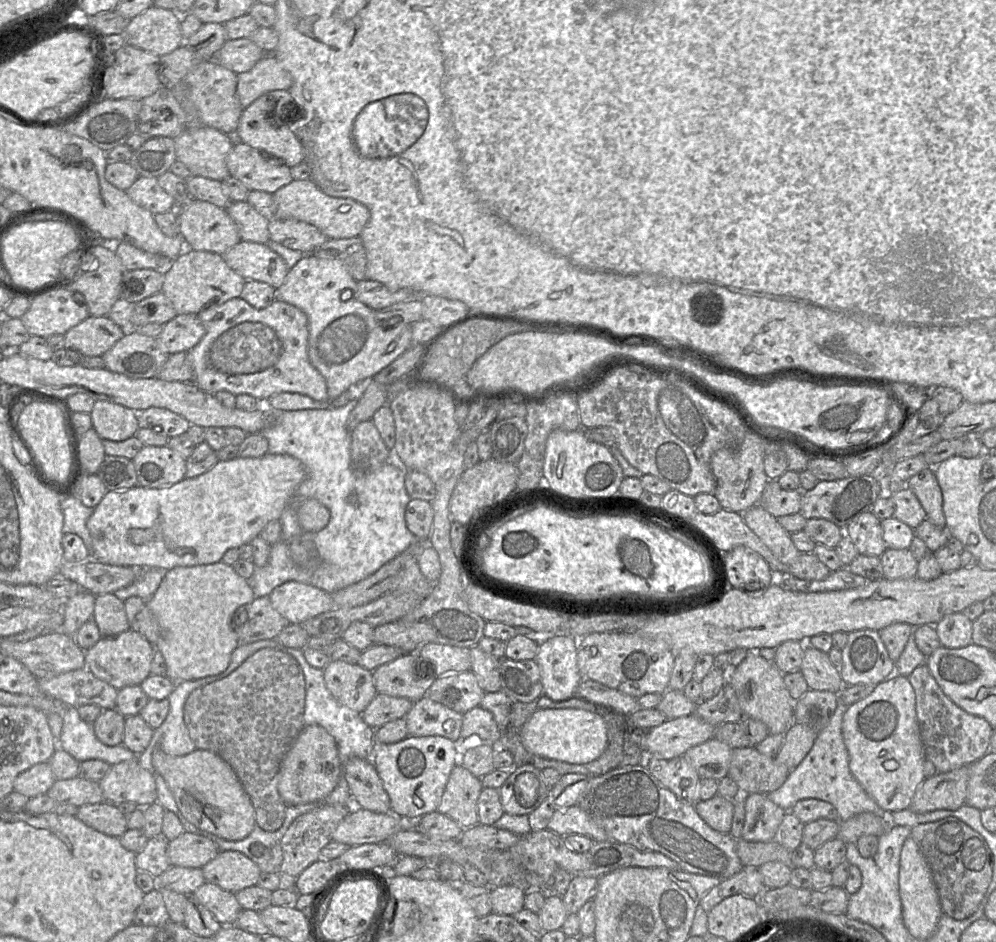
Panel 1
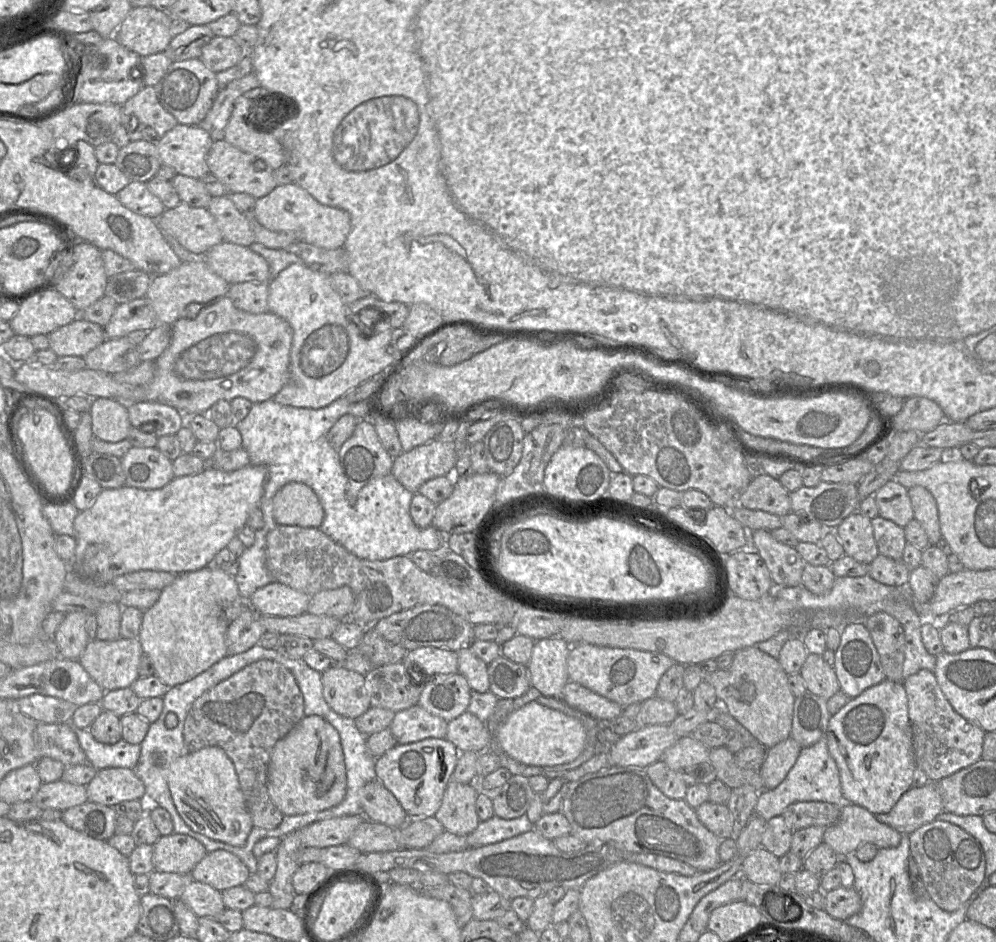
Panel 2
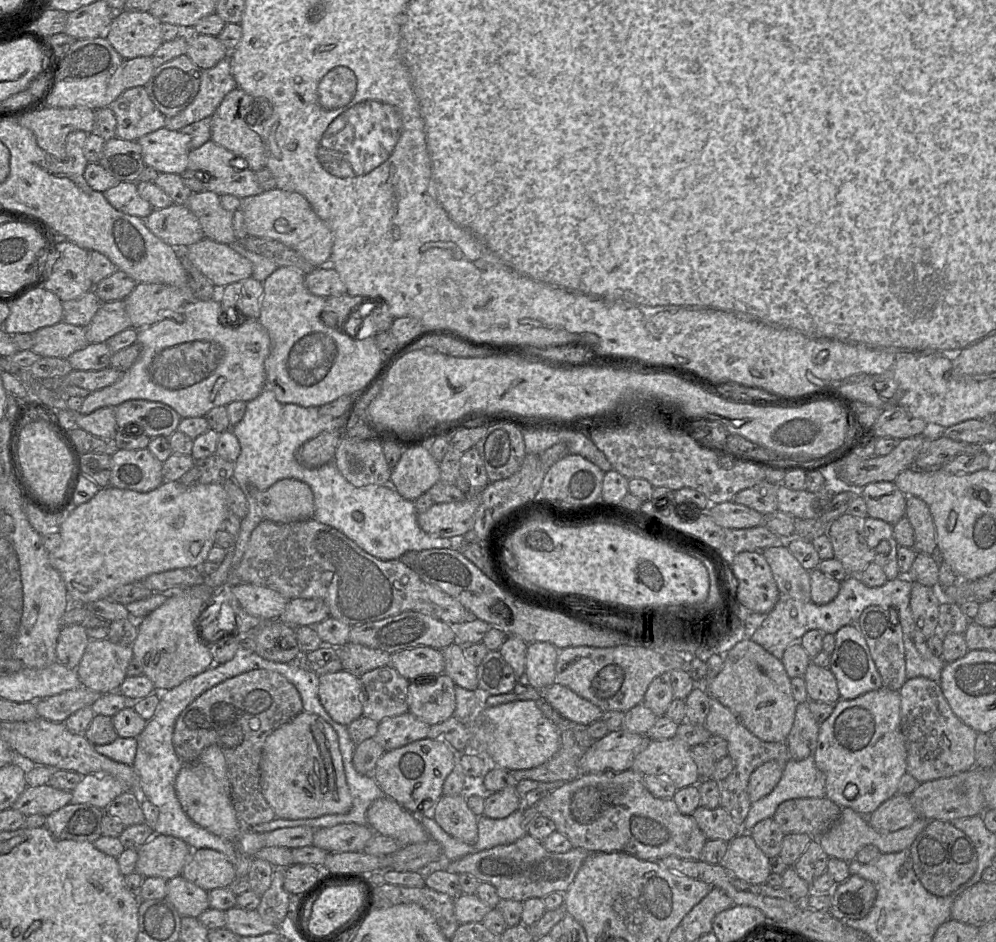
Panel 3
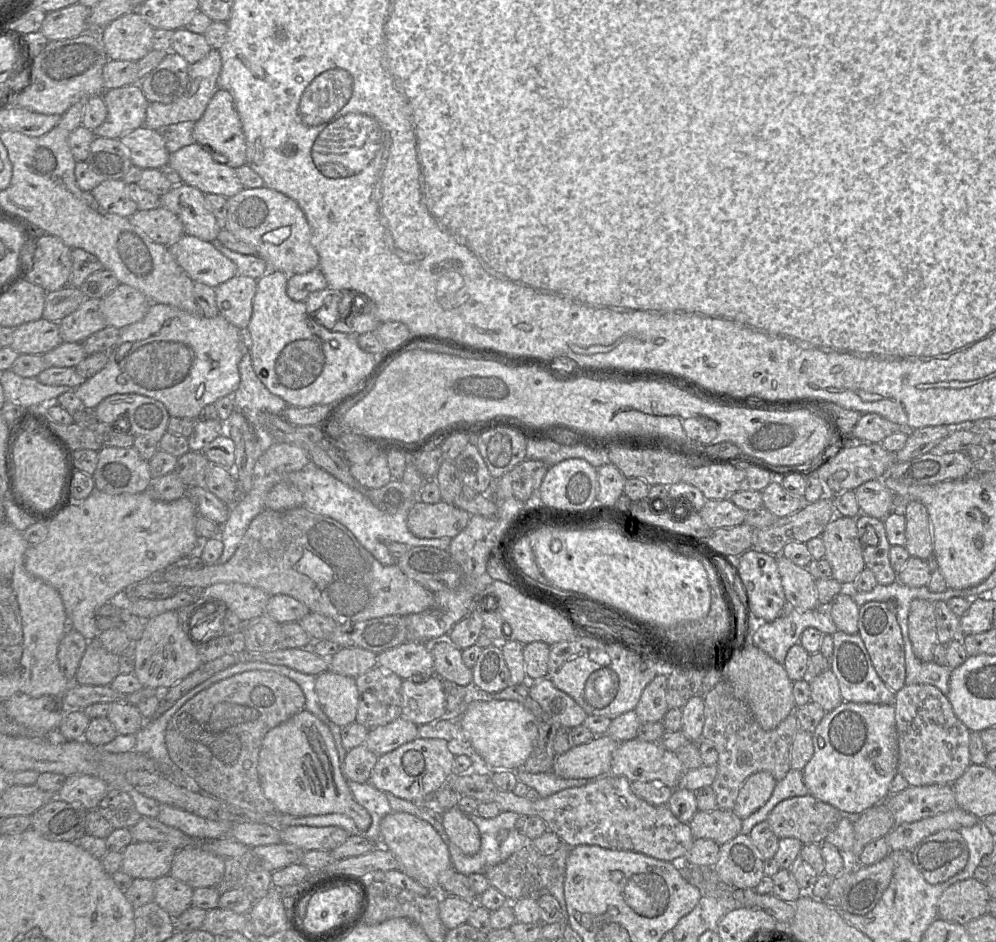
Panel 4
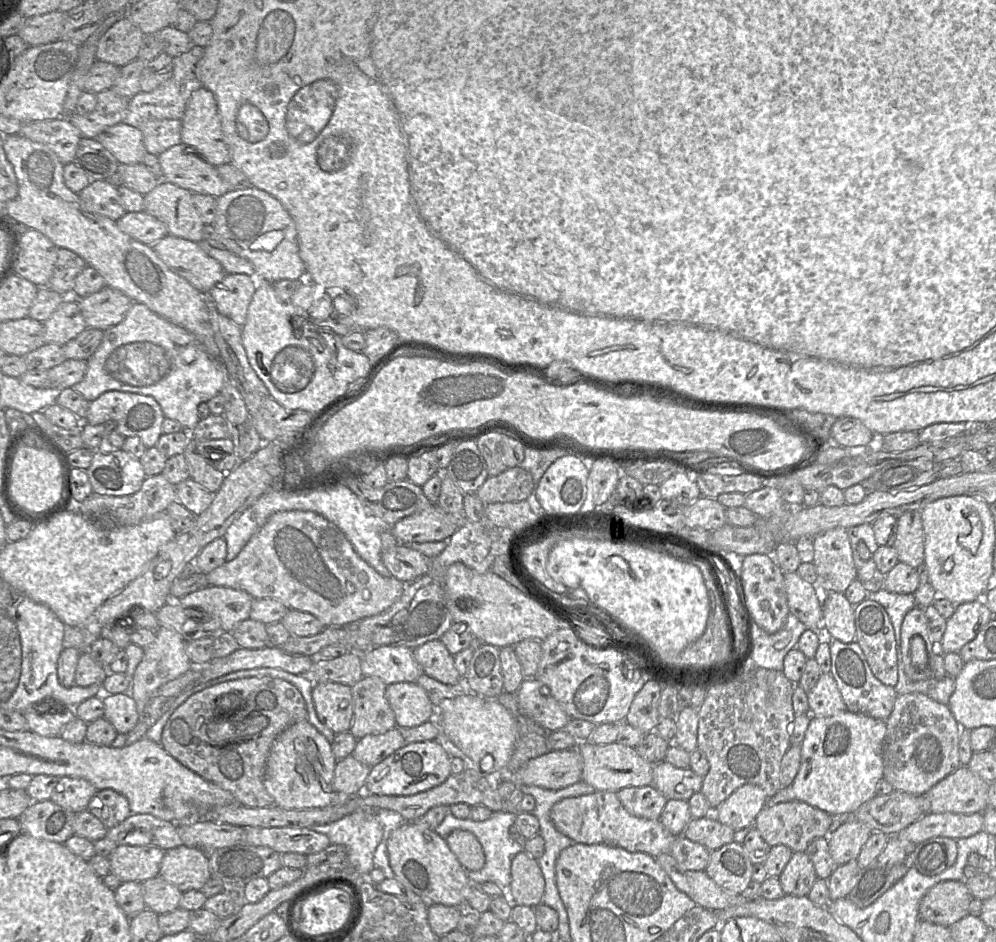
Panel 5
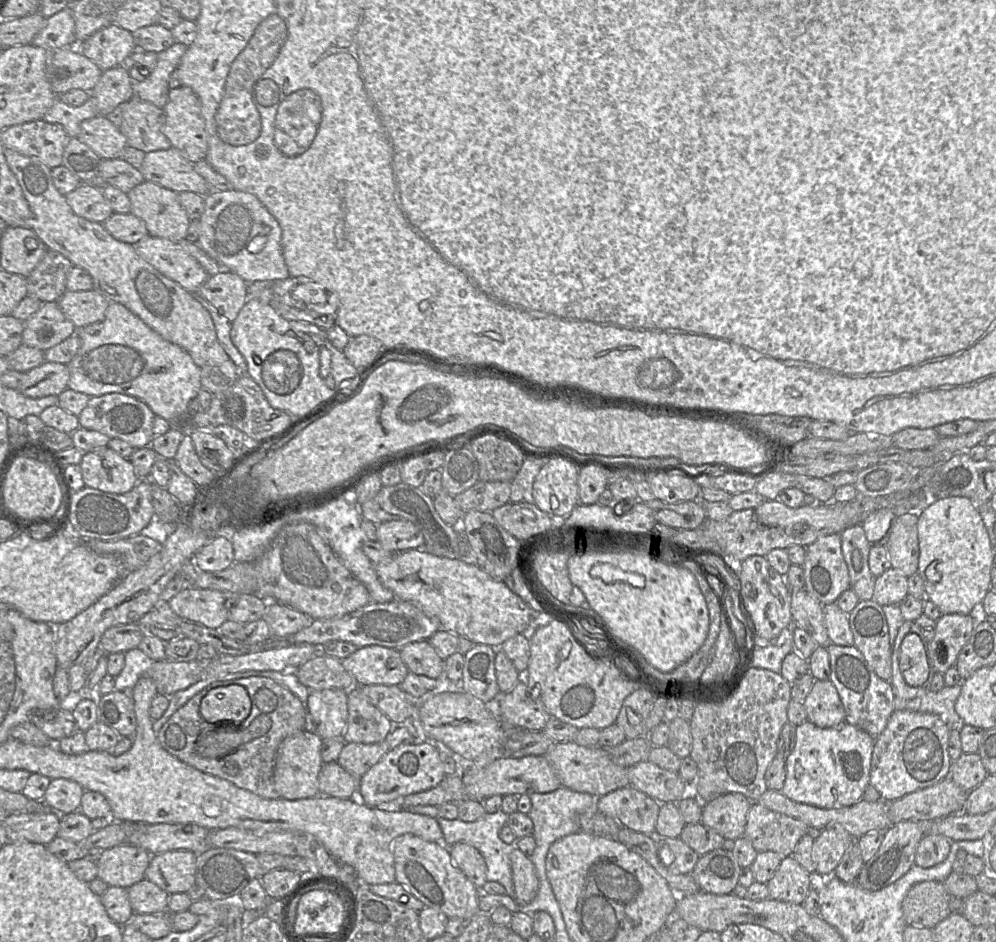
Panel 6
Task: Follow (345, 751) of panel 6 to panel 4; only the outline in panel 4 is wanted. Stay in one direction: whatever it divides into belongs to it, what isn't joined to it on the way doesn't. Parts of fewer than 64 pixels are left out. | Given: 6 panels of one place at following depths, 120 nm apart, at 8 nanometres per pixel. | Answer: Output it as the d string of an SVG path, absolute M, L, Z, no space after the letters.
M403 717L369 730L364 745L380 756L414 740L418 735L418 726Z

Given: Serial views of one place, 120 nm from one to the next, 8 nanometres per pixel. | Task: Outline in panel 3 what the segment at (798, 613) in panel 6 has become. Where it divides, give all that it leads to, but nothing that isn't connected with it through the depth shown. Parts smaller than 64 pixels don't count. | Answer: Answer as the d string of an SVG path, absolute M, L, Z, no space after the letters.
M787 545L766 548L762 554L782 597L801 602L811 601L810 571L800 564Z

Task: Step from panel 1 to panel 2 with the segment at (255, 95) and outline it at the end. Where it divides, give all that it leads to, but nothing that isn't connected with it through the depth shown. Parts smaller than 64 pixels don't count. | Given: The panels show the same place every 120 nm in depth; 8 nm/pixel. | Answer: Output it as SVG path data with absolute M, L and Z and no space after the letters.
M253 72L231 81L219 90L211 109L197 126L207 130L214 139L223 139L222 133L229 121L236 99L245 92L258 87L261 86Z

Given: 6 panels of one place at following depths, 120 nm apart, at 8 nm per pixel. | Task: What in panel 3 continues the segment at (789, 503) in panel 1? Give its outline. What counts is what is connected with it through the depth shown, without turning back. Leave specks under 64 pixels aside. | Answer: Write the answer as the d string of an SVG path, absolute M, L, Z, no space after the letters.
M767 480L738 492L731 501L745 505L762 514L773 513L778 510L777 484Z

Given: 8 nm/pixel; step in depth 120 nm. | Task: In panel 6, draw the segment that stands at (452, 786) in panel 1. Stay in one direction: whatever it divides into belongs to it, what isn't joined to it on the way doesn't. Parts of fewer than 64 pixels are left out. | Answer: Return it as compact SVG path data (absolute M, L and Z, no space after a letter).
M459 842L449 847L454 864L478 888L488 881L486 879L486 862L475 847Z

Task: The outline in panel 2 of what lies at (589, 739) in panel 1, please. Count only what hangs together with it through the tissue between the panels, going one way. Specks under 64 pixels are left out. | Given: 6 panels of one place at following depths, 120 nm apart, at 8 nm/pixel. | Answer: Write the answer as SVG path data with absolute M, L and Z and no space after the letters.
M531 701L510 714L497 732L497 743L508 756L534 766L555 766L572 762L583 751L585 742L586 730L578 719L536 701Z

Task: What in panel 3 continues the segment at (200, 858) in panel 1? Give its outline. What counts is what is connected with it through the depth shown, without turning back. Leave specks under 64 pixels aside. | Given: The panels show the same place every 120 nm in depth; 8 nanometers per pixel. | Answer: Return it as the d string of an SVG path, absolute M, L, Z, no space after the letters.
M155 834L137 848L135 872L144 878L155 876L169 880L181 875L191 852L191 847L182 839Z

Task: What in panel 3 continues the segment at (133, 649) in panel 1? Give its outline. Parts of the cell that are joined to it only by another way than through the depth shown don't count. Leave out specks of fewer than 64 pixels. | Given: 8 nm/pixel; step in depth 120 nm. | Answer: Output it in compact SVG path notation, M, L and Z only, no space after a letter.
M107 638L89 640L76 672L82 685L103 695L118 691L132 658L131 646L117 645Z

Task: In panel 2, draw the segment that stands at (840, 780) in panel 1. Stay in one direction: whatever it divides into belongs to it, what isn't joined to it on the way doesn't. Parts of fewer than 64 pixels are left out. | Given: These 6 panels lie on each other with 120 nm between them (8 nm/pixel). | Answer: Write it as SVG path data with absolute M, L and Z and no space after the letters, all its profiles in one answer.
M826 734L814 745L801 750L794 766L777 787L759 793L754 814L767 821L782 815L789 805L806 801L828 802L839 808L851 804L843 796L839 770L829 753Z

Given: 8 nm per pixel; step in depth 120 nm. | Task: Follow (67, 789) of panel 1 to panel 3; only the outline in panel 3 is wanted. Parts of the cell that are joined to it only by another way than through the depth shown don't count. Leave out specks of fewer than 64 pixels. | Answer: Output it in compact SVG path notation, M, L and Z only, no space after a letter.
M44 784L35 787L28 786L10 808L18 810L25 816L32 814L48 816L71 802L72 794L70 791Z

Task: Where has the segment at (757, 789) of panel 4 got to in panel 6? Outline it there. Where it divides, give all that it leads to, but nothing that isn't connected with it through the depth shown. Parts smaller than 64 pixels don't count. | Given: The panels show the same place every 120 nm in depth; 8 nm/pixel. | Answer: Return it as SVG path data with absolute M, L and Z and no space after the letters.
M729 792L703 802L701 823L725 840L744 835L747 814L753 802L741 793Z

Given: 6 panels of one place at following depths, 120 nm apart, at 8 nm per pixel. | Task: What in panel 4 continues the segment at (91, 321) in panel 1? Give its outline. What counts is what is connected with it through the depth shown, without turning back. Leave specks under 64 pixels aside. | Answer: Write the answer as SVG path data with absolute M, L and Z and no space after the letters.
M41 318L15 327L9 347L19 355L43 355L61 343L59 323Z

